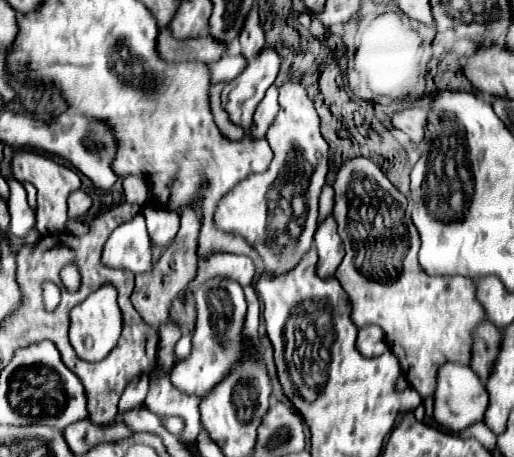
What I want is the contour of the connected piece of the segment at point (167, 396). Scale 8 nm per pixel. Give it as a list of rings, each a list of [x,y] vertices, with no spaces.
[[[155,369],[149,373],[149,395],[145,397],[145,405],[155,415],[179,415],[185,421],[185,431],[181,435],[183,441],[195,441],[199,433],[199,397],[185,395],[177,387],[169,383],[169,377],[163,369]]]

